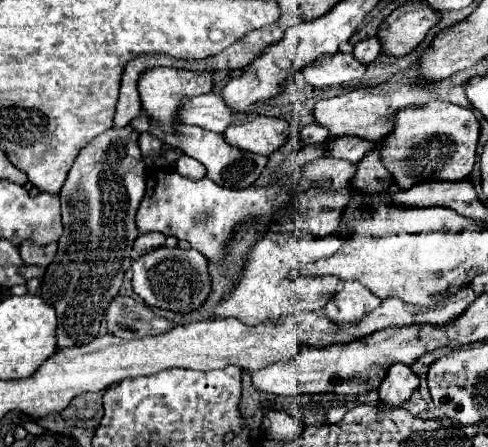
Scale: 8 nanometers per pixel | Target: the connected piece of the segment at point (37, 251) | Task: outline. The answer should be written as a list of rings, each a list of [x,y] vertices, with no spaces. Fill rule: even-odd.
[[[25,241],[25,243],[21,243],[19,251],[21,251],[21,259],[23,259],[25,265],[47,267],[57,253],[57,243],[51,243],[47,247],[39,247],[39,245],[33,245],[33,243]]]

